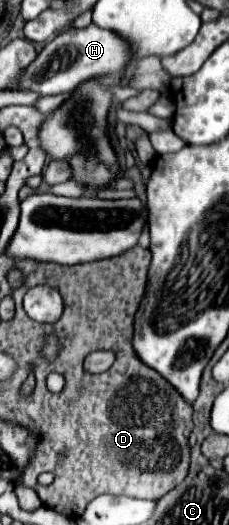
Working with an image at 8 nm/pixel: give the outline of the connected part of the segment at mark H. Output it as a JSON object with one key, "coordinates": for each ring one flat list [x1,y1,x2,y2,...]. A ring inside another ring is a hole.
{"coordinates":[[93,23,83,29,71,27,69,31,47,43,33,65,23,71,19,89,37,91,41,95,59,95,77,89,77,85,81,85,81,81,89,81,89,77,107,77,113,73,121,73,127,63,129,45,125,45,123,37,117,37,109,29,101,29]]}

